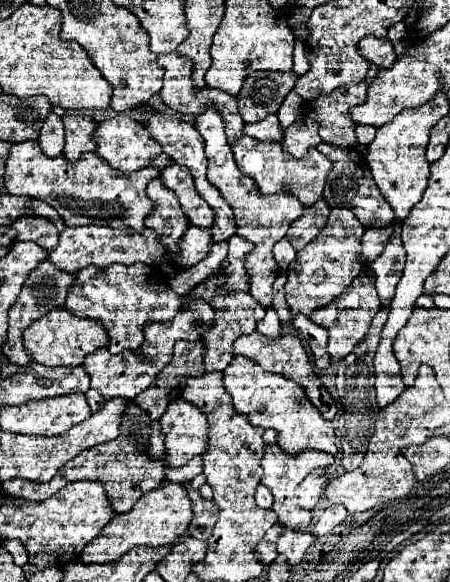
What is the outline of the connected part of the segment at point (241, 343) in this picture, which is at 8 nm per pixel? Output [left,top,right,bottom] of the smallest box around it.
[233,331,337,419]

